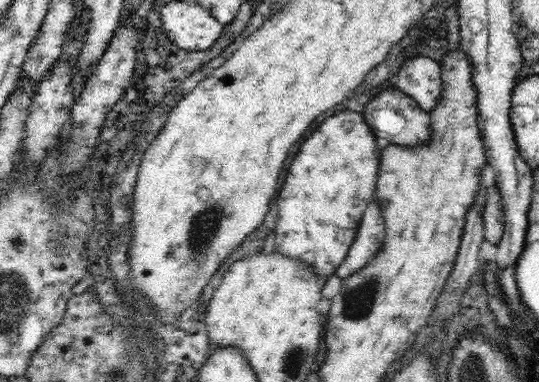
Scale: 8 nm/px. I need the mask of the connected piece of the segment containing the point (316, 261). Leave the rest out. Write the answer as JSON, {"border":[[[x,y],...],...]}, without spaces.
{"border":[[[344,109],[324,119],[312,131],[312,135],[302,143],[300,151],[294,157],[294,163],[290,165],[288,177],[278,193],[275,249],[286,256],[306,261],[308,265],[312,265],[312,270],[320,276],[320,279],[326,280],[335,274],[337,267],[346,257],[346,251],[354,239],[358,221],[366,205],[370,203],[370,199],[374,199],[378,159],[380,159],[380,149],[376,147],[376,135],[366,125],[362,113]]]}

